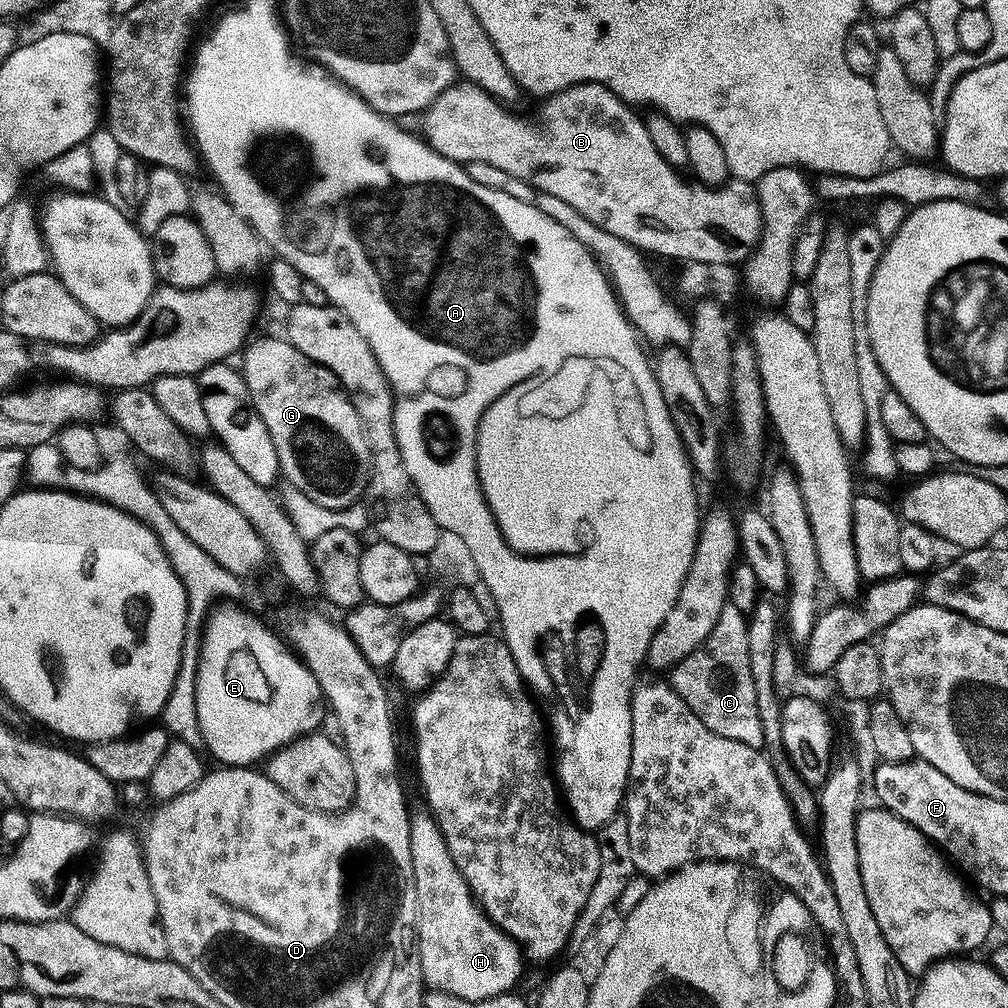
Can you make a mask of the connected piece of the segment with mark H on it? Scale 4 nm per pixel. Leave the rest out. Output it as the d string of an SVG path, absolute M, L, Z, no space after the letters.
M417 815L412 821L412 853L414 854L414 882L416 883L416 897L420 900L420 909L418 910L418 918L416 919L416 938L418 941L418 951L420 953L420 969L424 975L425 985L429 989L432 988L436 992L445 992L448 998L465 999L468 1002L486 1001L494 997L500 997L515 991L518 982L522 978L524 972L525 957L516 941L512 940L508 935L496 927L495 924L485 915L482 907L477 903L472 891L469 890L468 883L462 878L458 866L454 862L454 858L450 858L450 850L444 841L444 835L440 833L440 827L437 826L431 815Z

